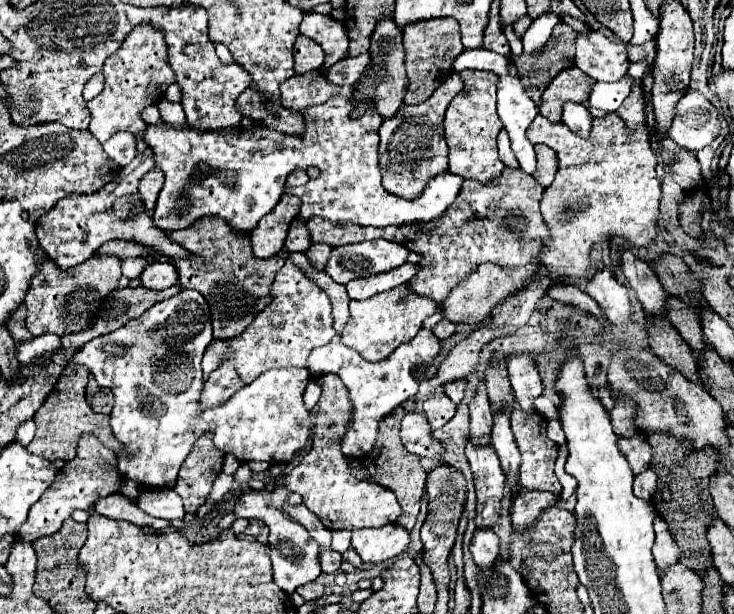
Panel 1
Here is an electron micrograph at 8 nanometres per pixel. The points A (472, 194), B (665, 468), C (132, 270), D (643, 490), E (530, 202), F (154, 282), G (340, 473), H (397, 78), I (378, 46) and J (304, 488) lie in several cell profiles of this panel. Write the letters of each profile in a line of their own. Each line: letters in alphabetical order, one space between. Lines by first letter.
A E
B
C
D
F
G J
H I

